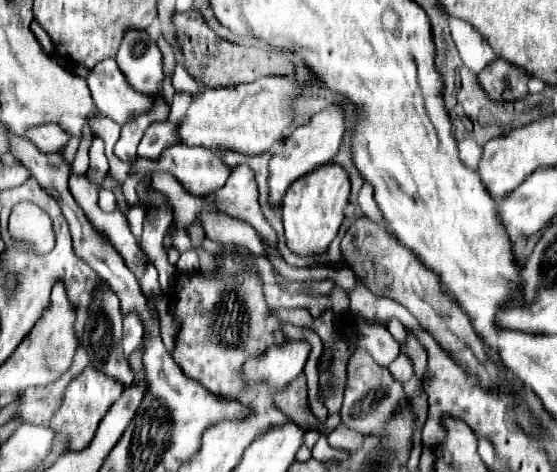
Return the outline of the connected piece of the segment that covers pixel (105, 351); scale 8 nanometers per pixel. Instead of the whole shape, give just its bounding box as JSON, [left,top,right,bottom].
[82,285,134,385]

